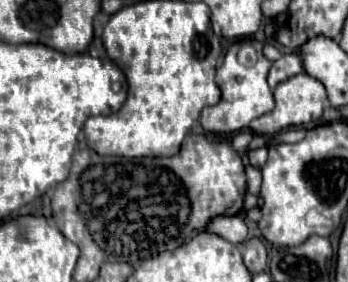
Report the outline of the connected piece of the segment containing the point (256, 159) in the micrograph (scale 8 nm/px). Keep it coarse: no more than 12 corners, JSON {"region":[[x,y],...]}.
{"region":[[267,147],[249,151],[249,163],[263,169]]}

